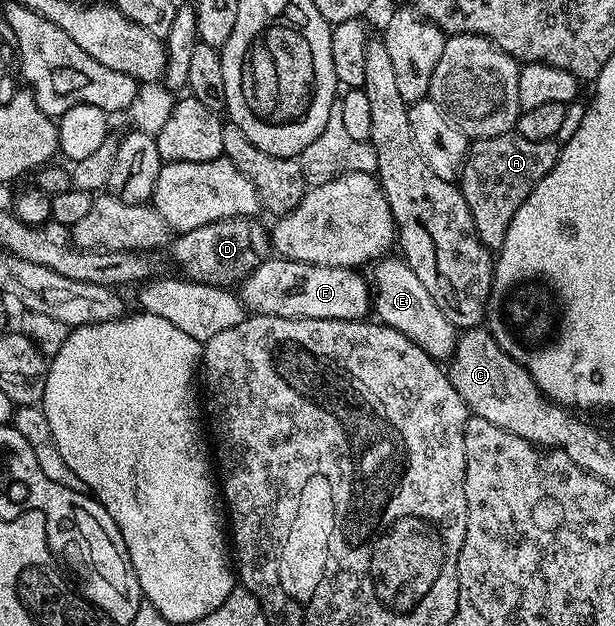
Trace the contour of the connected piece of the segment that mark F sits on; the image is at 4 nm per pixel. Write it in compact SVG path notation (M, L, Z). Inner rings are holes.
M271 256L261 261L239 283L238 297L252 314L283 318L333 318L359 322L369 317L374 294L361 271L346 266L315 266Z

